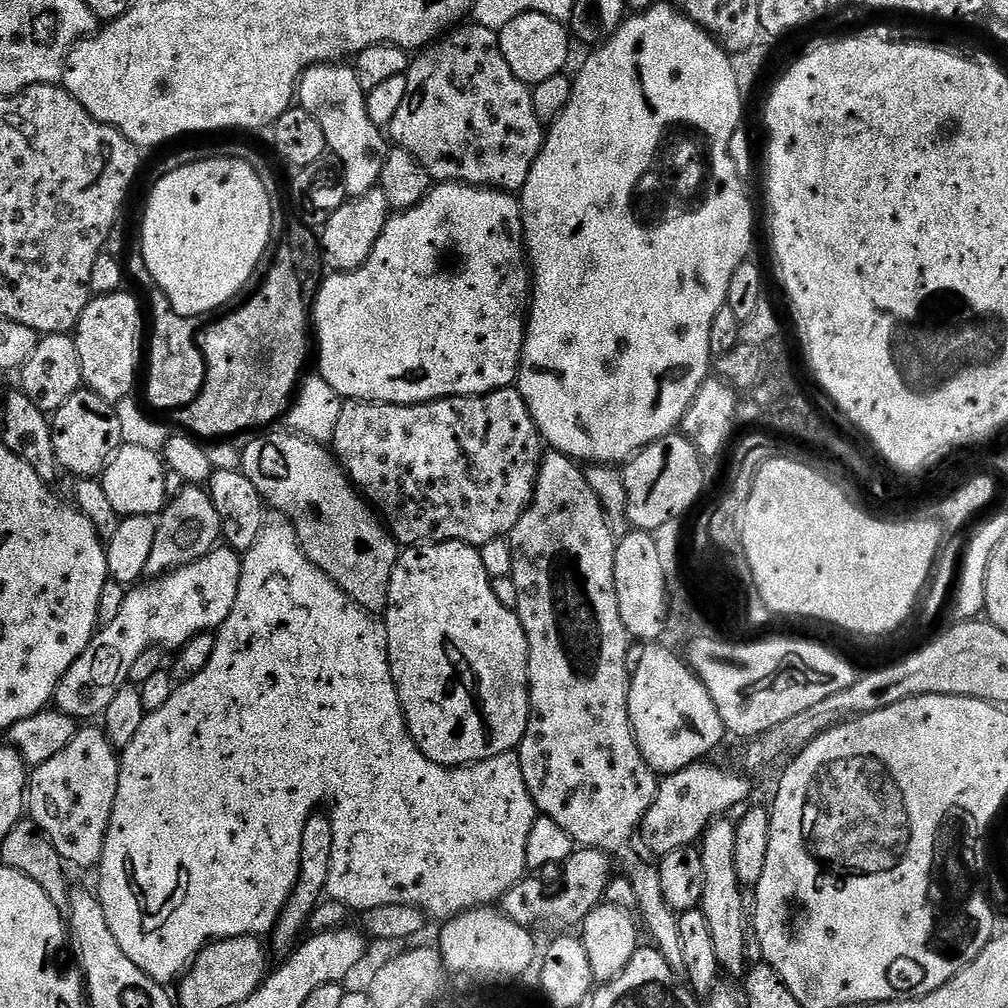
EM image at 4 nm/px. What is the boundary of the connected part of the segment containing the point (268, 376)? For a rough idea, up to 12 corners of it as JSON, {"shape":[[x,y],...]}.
{"shape":[[299,222],[260,289],[199,333],[174,416],[208,442],[283,417],[322,253]]}

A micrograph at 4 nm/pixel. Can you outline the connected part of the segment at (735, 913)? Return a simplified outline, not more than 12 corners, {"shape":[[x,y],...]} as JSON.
{"shape":[[714,820],[702,854],[700,912],[725,973],[746,972],[750,948],[734,870],[736,824]]}

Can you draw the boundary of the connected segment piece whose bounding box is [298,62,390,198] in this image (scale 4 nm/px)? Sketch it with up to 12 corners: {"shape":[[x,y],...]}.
{"shape":[[355,67],[300,77],[349,197],[377,187],[390,144],[366,114]]}

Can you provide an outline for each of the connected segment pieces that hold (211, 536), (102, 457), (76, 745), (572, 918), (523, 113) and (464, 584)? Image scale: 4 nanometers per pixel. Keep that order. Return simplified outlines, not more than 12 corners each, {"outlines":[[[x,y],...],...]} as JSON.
{"outlines":[[[184,486],[156,520],[144,576],[167,576],[221,540],[218,510]],[[87,390],[51,417],[65,473],[99,477],[124,443],[115,407]],[[84,726],[31,769],[26,812],[69,865],[102,858],[120,757]],[[577,847],[556,893],[520,880],[504,915],[529,930],[583,925],[604,900],[609,853]],[[499,35],[409,63],[390,140],[433,181],[516,194],[546,128]],[[405,547],[382,623],[443,768],[516,752],[528,639],[479,551]]]}

